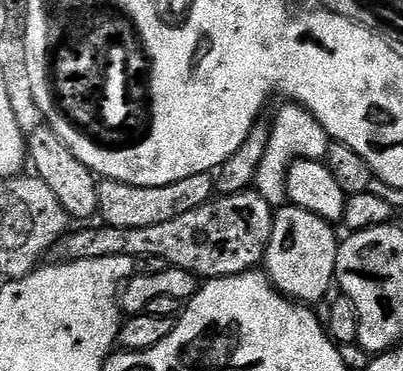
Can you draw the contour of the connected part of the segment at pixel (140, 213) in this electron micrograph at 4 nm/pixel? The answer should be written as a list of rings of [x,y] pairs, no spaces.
[[[199,173],[189,175],[186,179],[178,179],[178,183],[166,183],[166,187],[138,187],[127,185],[121,181],[110,181],[107,179],[99,182],[98,191],[98,217],[104,225],[114,228],[136,228],[157,226],[158,223],[169,222],[170,219],[177,219],[178,215],[184,215],[188,211],[200,208],[214,197],[214,177],[212,173]]]

